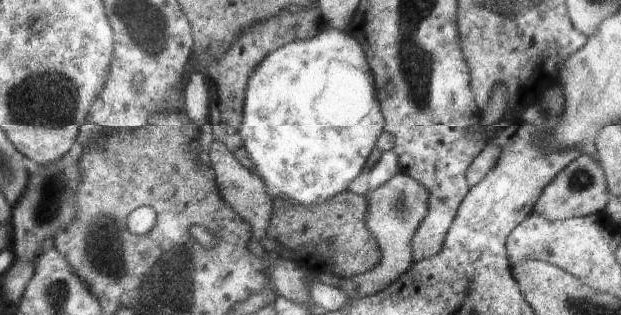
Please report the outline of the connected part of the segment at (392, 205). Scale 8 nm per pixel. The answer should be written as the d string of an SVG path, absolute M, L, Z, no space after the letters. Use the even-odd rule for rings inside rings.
M397 172L386 184L370 192L367 204L366 228L374 235L382 252L381 260L361 277L361 279L346 279L341 288L352 296L373 295L392 284L412 264L412 238L420 226L420 222L426 216L428 210L428 192L422 184L404 174Z

